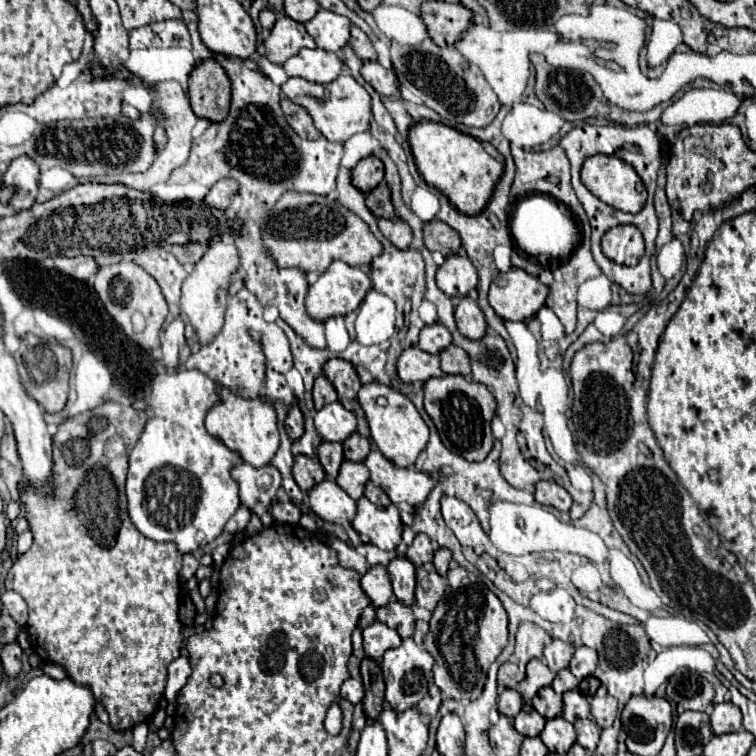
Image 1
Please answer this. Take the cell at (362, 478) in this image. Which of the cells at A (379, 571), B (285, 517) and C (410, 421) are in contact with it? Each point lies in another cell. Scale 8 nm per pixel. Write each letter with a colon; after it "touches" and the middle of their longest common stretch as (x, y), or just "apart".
A: apart
B: apart
C: apart

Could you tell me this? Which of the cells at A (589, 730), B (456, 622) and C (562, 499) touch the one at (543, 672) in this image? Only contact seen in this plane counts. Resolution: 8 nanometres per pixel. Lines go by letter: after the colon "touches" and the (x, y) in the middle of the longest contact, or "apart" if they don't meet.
A: apart
B: apart
C: apart

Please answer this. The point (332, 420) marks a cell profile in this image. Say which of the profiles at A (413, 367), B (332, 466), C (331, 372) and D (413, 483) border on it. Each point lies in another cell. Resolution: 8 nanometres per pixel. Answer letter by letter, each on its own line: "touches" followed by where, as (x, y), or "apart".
A: apart
B: touches (331, 441)
C: touches (345, 407)
D: apart

